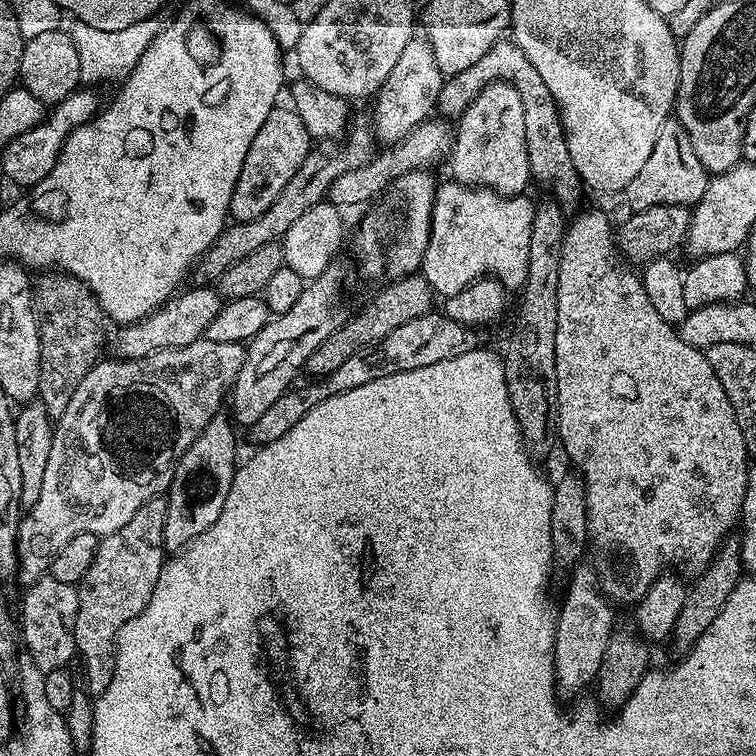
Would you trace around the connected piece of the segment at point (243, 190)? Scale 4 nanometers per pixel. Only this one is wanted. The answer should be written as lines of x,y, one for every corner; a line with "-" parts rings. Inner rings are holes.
291,107
273,108
270,118
262,122
262,130
254,134
250,150
246,150
246,162
242,162
242,174
238,174
236,189
228,207
231,219
239,222
258,218
258,214
266,214
266,210
270,210
270,202
274,202
274,198
282,194
282,186
286,186
286,182
298,174
298,166
302,166
306,154
313,147
314,141
306,126
302,126
302,118
298,118

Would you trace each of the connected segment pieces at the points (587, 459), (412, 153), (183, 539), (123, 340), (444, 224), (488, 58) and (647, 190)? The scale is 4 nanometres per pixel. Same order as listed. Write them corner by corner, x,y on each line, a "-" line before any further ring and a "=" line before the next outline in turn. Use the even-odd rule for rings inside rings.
592,208
589,212
580,212
576,217
571,217
570,223
564,230
564,241
562,242
562,254
558,262
558,322
556,323
556,333
554,334
554,350
556,351
556,418
555,427
558,429
558,444
564,447
566,455
572,459
575,471
584,480
586,486
586,506
588,507
588,544
590,545
590,563
596,570
597,576
600,578
600,588
604,591
604,595
613,602
619,600
632,600
631,602
639,602
646,594
649,586
660,576
665,570
673,564
677,573
683,574
688,578
695,578
701,572
706,570
706,566
712,561
712,557
716,555
720,545
729,539
732,527
737,527
738,521
741,519
744,510
744,495
746,494
746,486
748,485
748,469
750,467
750,453
746,442
742,438
742,430
738,426
738,418
734,414
734,406
730,406
730,398
726,398
726,390
722,390
722,382
718,382
718,374
714,374
714,366
710,366
707,355
701,349
690,346
690,342
686,342
680,337
679,331
667,320
662,319
656,311
654,305
650,302
650,298
646,298
646,290
644,289
644,281
639,275
636,276
632,272
633,269
618,255
618,245
616,242
616,232
614,224
608,221
608,216
598,209
=
429,118
423,120
421,124
414,126
414,130
410,130
410,134
406,134
406,138
402,138
387,150
373,155
369,164
363,164
354,170
346,170
346,174
338,174
338,178
334,178
328,191
327,203
335,204
341,210
349,210
348,208
354,207
355,204
364,204
367,200
374,199
387,184
389,187
396,177
406,174
410,170
429,169
443,156
445,159
452,151
453,139
454,128
447,119
=
217,414
212,417
200,431
198,438
194,438
186,454
182,454
174,470
172,485
166,493
168,505
164,547
169,553
175,554
190,541
199,540
202,534
206,534
206,530
210,530
210,526
214,526
214,522
218,522
218,514
222,514
222,506
226,506
226,494
230,494
238,459
236,460
236,436
232,433
234,424
227,415
224,416
=
185,287
179,294
167,300
161,308
155,308
149,316
144,316
133,324
123,325
112,344
113,350
116,351
113,353
122,360
137,360
152,352
160,352
163,348
190,346
190,342
203,337
206,326
210,326
210,321
218,314
221,303
222,297
215,287
=
459,182
441,183
436,190
434,198
434,206
432,207
432,225
430,226
430,242
426,246
426,254
420,263
420,272
426,278
426,282
431,286
433,293
437,297
447,298
458,294
458,290
462,290
475,280
481,280
483,276
492,276
496,280
501,280
505,288
509,290
523,289
526,282
526,270
530,266
530,226
534,222
534,210
536,204
533,201
528,201
527,195
521,194
518,196
500,196
493,192
490,188
478,188
470,184
461,184
=
502,38
470,70
462,70
456,76
447,77
438,94
436,107
439,115
444,118
458,118
468,109
470,102
488,84
495,80
505,80
512,84
522,98
522,114
526,114
526,150
530,158
532,180
542,187
549,188
551,195
561,205
569,206
582,193
582,185
578,170
574,170
574,162
570,162
570,150
566,146
566,134
560,121
560,111
556,105
554,94
542,82
538,70
530,66
530,58
522,54
522,50
511,39
=
670,118
662,122
662,130
658,134
658,142
654,142
654,150
650,150
650,158
646,158
634,182
627,186
629,209
641,212
650,206
694,206
702,194
706,194
709,179
710,174
702,162
698,162
698,154
694,154
694,146
690,146
690,138
684,133
684,127
679,120

